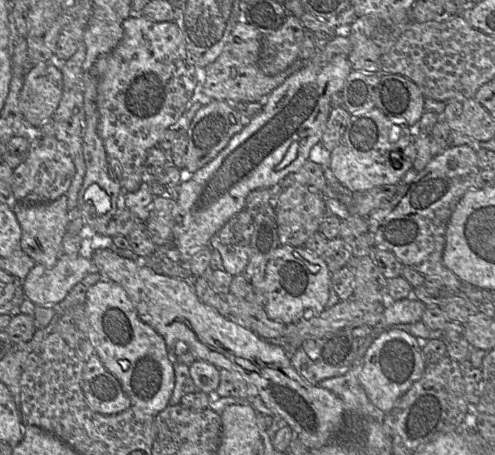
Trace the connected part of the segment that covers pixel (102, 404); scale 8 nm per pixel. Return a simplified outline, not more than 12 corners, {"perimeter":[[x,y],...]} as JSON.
{"perimeter":[[96,353],[85,363],[88,407],[114,415],[132,406]]}

